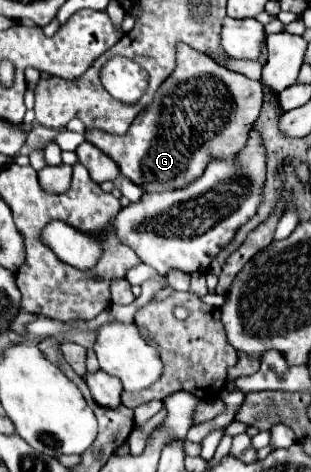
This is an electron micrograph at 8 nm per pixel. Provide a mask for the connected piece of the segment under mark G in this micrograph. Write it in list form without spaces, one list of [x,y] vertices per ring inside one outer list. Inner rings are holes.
[[[178,43],[176,69],[158,87],[154,101],[136,115],[126,135],[90,129],[84,137],[108,153],[118,163],[120,173],[148,193],[178,189],[198,179],[208,161],[232,157],[246,145],[246,129],[258,119],[262,103],[264,89],[260,81],[232,73],[208,55]]]

